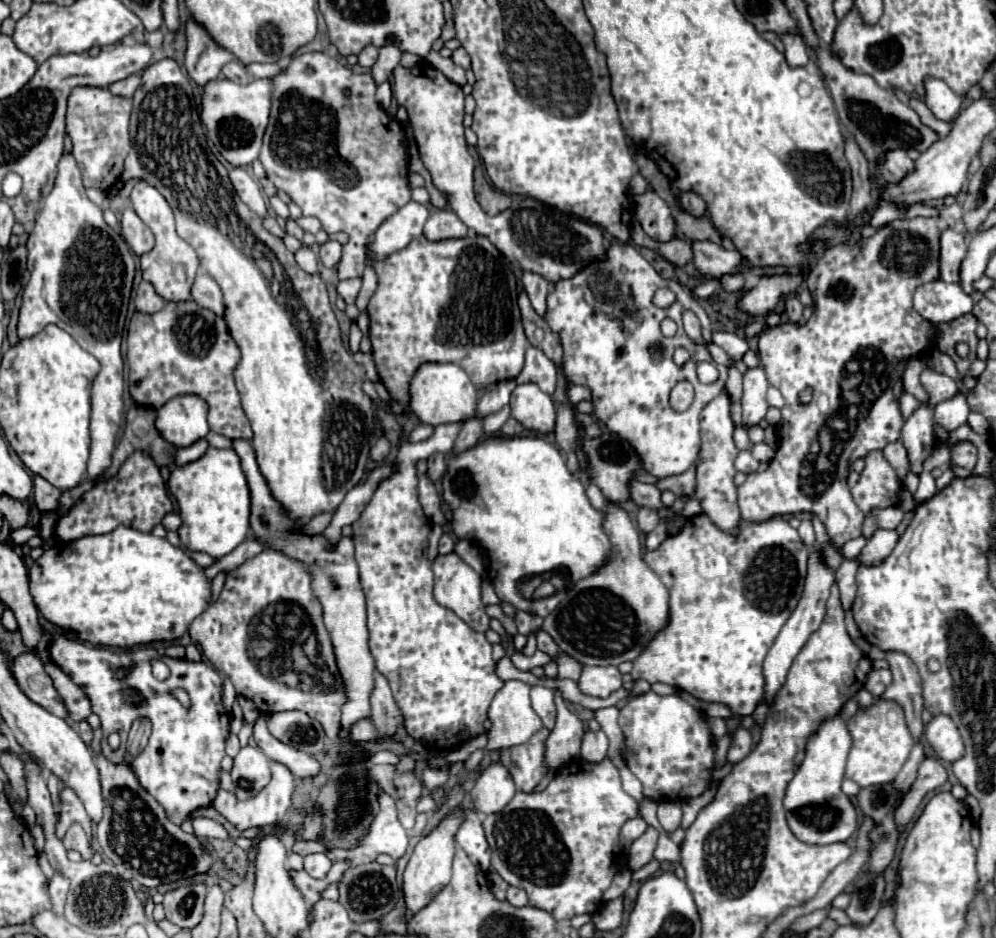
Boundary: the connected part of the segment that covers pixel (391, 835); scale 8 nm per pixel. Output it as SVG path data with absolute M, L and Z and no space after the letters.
M378 789L378 813L368 825L368 833L356 841L352 849L348 849L346 859L350 867L372 863L380 853L386 853L394 859L400 859L408 847L408 831L400 825L396 803L384 789Z

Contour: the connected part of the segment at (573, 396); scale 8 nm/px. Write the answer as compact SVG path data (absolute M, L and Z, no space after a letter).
M568 383L568 385L566 385L566 395L568 395L568 403L576 405L576 403L582 401L582 399L590 399L590 389L588 389L588 387L582 387L582 385Z

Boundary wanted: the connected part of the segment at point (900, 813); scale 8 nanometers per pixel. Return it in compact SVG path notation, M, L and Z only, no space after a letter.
M924 757L924 761L922 761L920 767L918 767L918 777L916 777L916 781L912 783L910 791L906 793L902 805L896 809L894 819L896 819L896 829L898 829L898 833L902 833L902 831L906 829L908 821L912 819L912 815L914 815L914 811L918 809L920 801L924 799L924 795L926 795L928 791L932 791L932 789L944 785L946 779L948 779L948 773L946 773L944 765L942 765L938 759Z

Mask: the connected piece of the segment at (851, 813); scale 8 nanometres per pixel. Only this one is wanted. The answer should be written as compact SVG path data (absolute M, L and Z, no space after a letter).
M838 713L824 721L820 729L808 739L806 757L788 785L784 797L784 809L788 827L792 833L808 845L828 845L836 841L848 841L858 829L858 815L848 795L842 791L842 779L846 769L846 757L852 747L852 735L848 733L846 721Z

